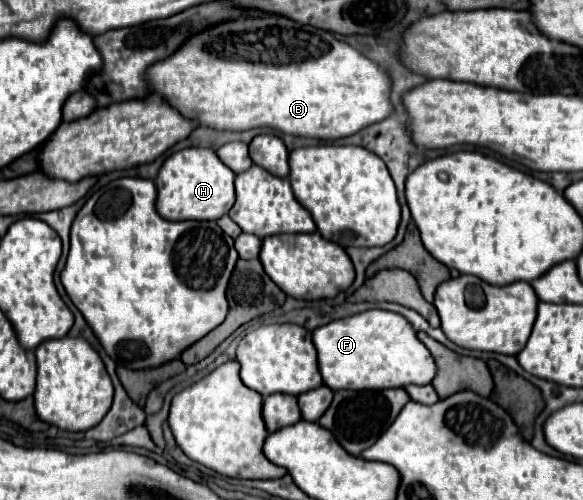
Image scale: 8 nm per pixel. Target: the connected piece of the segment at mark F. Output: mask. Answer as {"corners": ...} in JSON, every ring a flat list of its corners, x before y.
{"corners":[[366,310,352,318,334,320,326,326,320,326,312,334,314,346,318,350,318,364,324,378,324,384,332,390,382,390,382,388,406,388,408,384,430,384,436,376,436,362,430,350,416,338,414,328,408,320,396,312,388,310]]}

